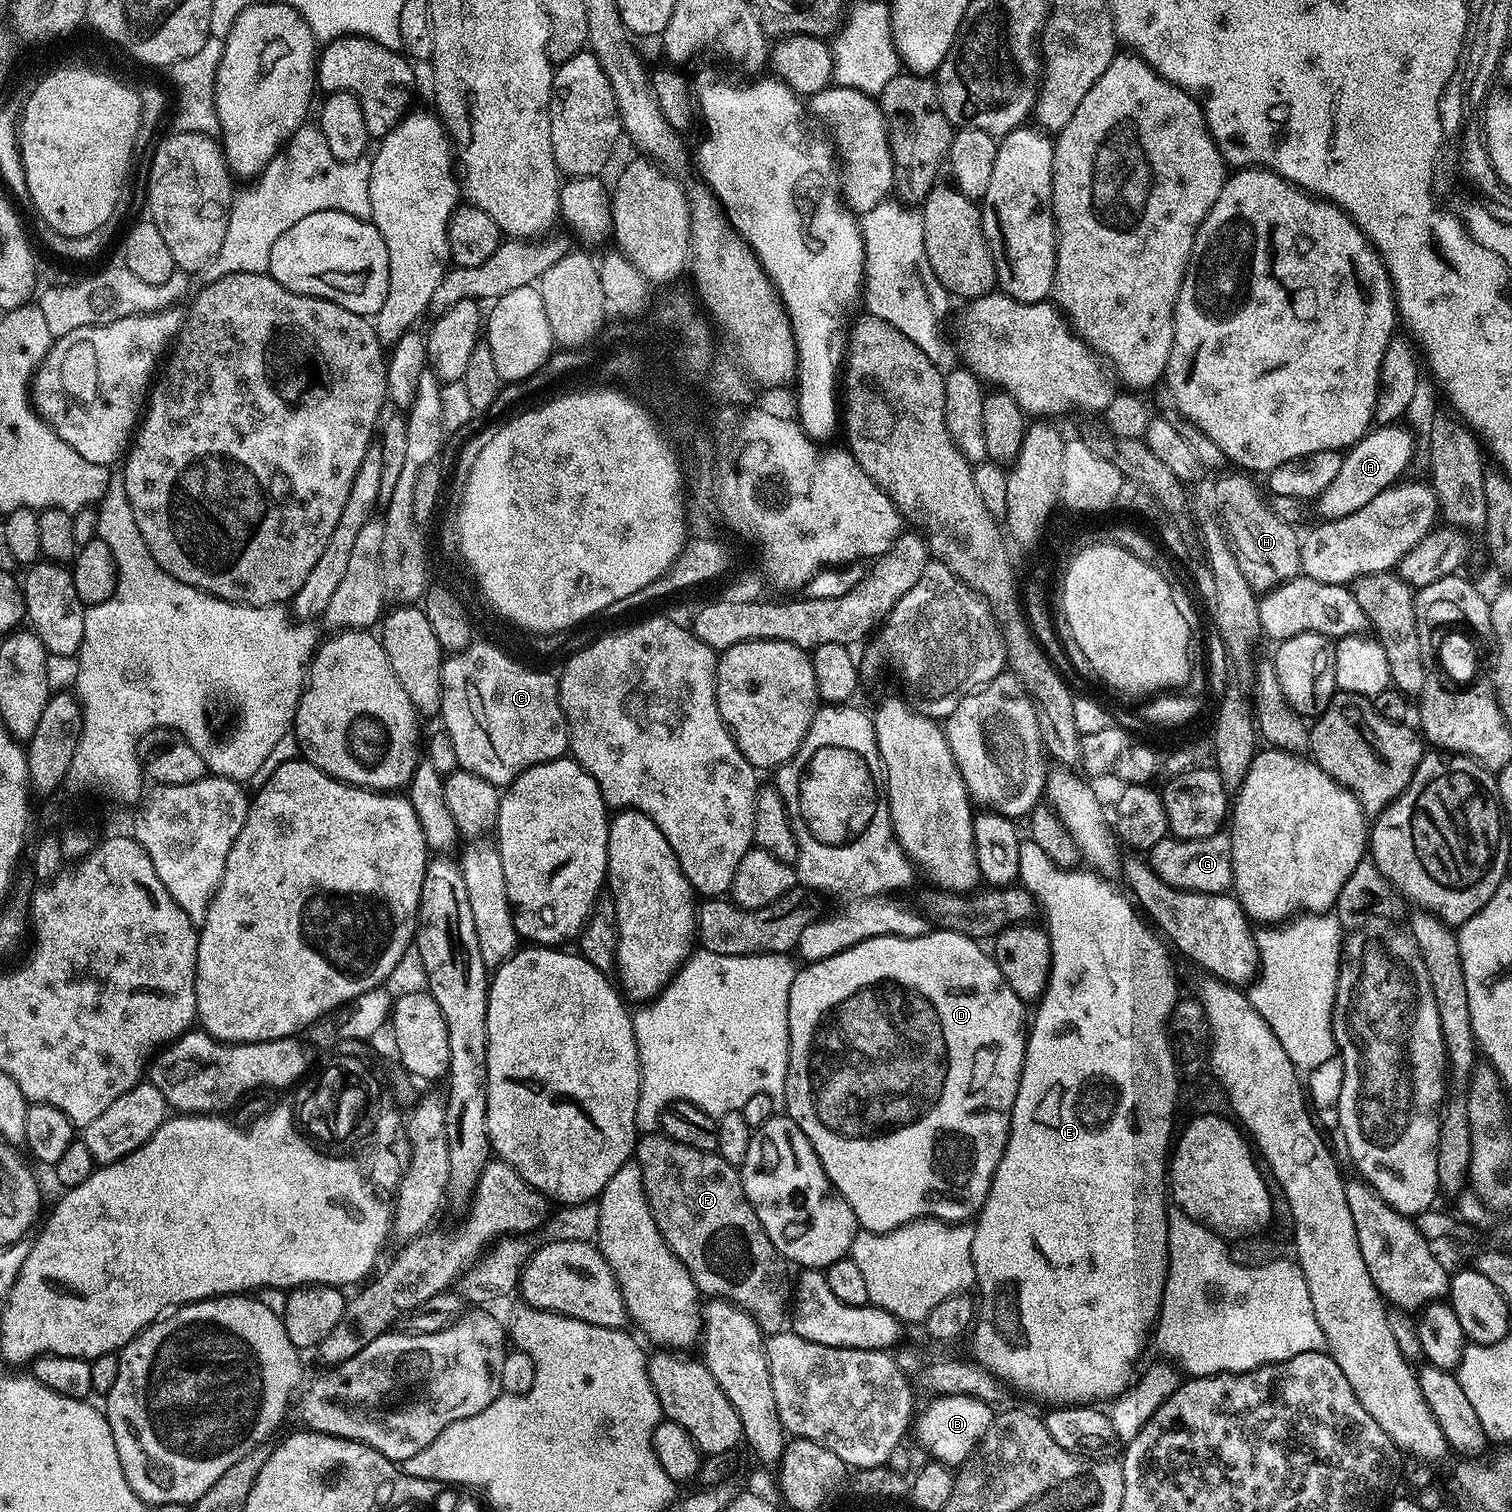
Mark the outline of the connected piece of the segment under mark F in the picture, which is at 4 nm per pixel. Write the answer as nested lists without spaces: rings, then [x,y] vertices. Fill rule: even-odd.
[[[659,1130],[643,1133],[637,1139],[634,1160],[642,1170],[644,1192],[648,1196],[648,1205],[652,1211],[652,1217],[656,1220],[658,1230],[662,1234],[664,1241],[667,1242],[669,1250],[684,1263],[686,1270],[694,1278],[698,1291],[705,1297],[719,1298],[728,1301],[729,1304],[735,1304],[743,1312],[750,1314],[750,1318],[754,1318],[754,1322],[759,1326],[760,1331],[765,1334],[775,1334],[785,1331],[786,1325],[790,1320],[790,1301],[794,1296],[794,1284],[790,1276],[788,1280],[788,1268],[790,1269],[790,1264],[789,1261],[784,1259],[784,1255],[774,1246],[774,1242],[770,1242],[770,1234],[766,1234],[762,1222],[758,1222],[758,1214],[754,1210],[754,1206],[750,1206],[750,1202],[744,1193],[744,1183],[740,1180],[737,1165],[723,1160],[720,1157],[719,1151],[703,1152],[702,1150],[694,1150],[694,1146],[682,1146],[682,1142],[674,1142],[674,1138],[665,1136]]]

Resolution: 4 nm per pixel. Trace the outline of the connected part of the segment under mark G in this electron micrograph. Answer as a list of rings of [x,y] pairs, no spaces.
[[[1223,831],[1197,840],[1177,840],[1169,834],[1146,853],[1149,866],[1181,892],[1223,892],[1232,888],[1232,838]]]

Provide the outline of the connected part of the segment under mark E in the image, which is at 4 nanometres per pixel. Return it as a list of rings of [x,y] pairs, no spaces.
[[[1024,838],[1020,841],[1018,870],[1020,871],[1019,883],[1027,892],[1031,892],[1032,895],[1035,896],[1042,912],[1048,915],[1046,931],[1050,938],[1050,946],[1052,947],[1052,969],[1050,970],[1050,978],[1044,991],[1044,997],[1038,1001],[1037,1008],[1040,1009],[1037,1010],[1036,1017],[1034,1017],[1033,1020],[1031,1017],[1030,1020],[1030,1031],[1027,1033],[1024,1046],[1022,1078],[1018,1082],[1018,1098],[1014,1098],[1012,1121],[1010,1122],[1010,1134],[1006,1142],[1006,1150],[1002,1154],[1002,1162],[998,1162],[998,1170],[994,1170],[994,1178],[992,1179],[992,1185],[988,1191],[986,1202],[980,1207],[978,1215],[974,1220],[972,1261],[974,1262],[974,1270],[976,1271],[975,1287],[977,1289],[980,1288],[980,1300],[978,1296],[978,1311],[975,1313],[974,1327],[970,1332],[973,1352],[971,1355],[974,1357],[975,1363],[980,1364],[987,1372],[991,1372],[997,1381],[1004,1383],[1005,1380],[1014,1391],[1021,1392],[1024,1396],[1033,1396],[1034,1399],[1041,1400],[1042,1403],[1048,1404],[1047,1406],[1088,1406],[1093,1402],[1100,1402],[1096,1400],[1111,1401],[1113,1398],[1120,1396],[1120,1394],[1133,1383],[1134,1373],[1132,1374],[1132,1367],[1135,1366],[1136,1359],[1139,1358],[1140,1351],[1144,1348],[1144,1343],[1146,1343],[1147,1340],[1149,1343],[1150,1333],[1153,1331],[1154,1325],[1160,1315],[1160,1303],[1164,1297],[1164,1287],[1166,1286],[1166,1278],[1168,1277],[1169,1205],[1167,1203],[1164,1204],[1164,1196],[1166,1200],[1166,1165],[1170,1160],[1170,1145],[1174,1140],[1172,1119],[1175,1118],[1176,1114],[1178,1115],[1178,1079],[1176,1080],[1178,1065],[1170,1043],[1170,1028],[1168,1025],[1169,1018],[1172,1015],[1172,1009],[1175,1008],[1178,1003],[1178,995],[1176,996],[1176,978],[1172,974],[1172,962],[1168,958],[1163,944],[1160,942],[1161,937],[1145,923],[1141,913],[1133,906],[1129,897],[1127,895],[1124,897],[1116,889],[1111,888],[1111,886],[1108,885],[1111,883],[1109,883],[1103,875],[1097,874],[1092,870],[1084,872],[1085,870],[1059,868],[1054,862],[1050,862],[1050,858],[1046,858],[1046,854],[1042,854],[1042,849],[1038,847],[1038,842],[1034,842],[1030,838]]]

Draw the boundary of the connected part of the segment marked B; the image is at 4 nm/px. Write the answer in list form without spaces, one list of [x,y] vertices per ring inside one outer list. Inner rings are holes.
[[[938,1396],[927,1401],[929,1404],[914,1420],[916,1440],[929,1452],[933,1461],[949,1466],[959,1466],[976,1449],[986,1430],[992,1425],[993,1405],[972,1396]]]

